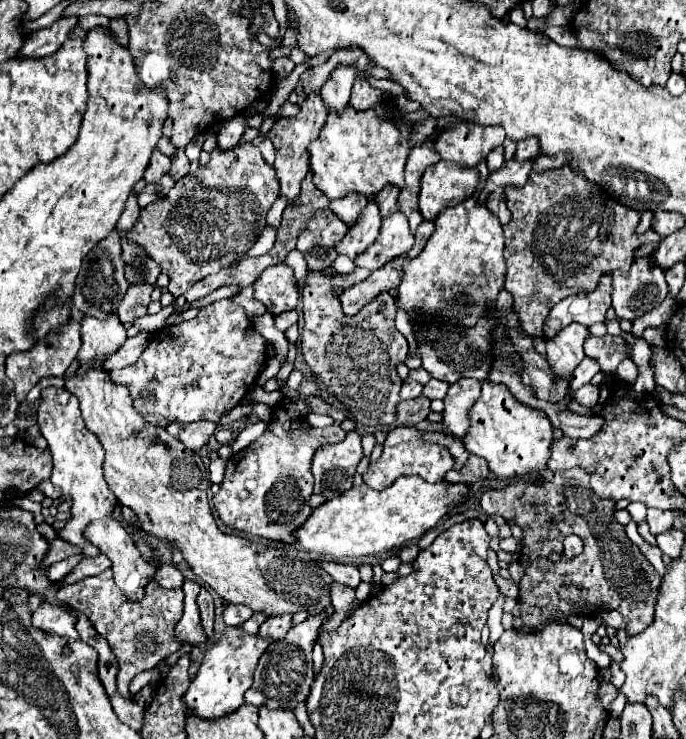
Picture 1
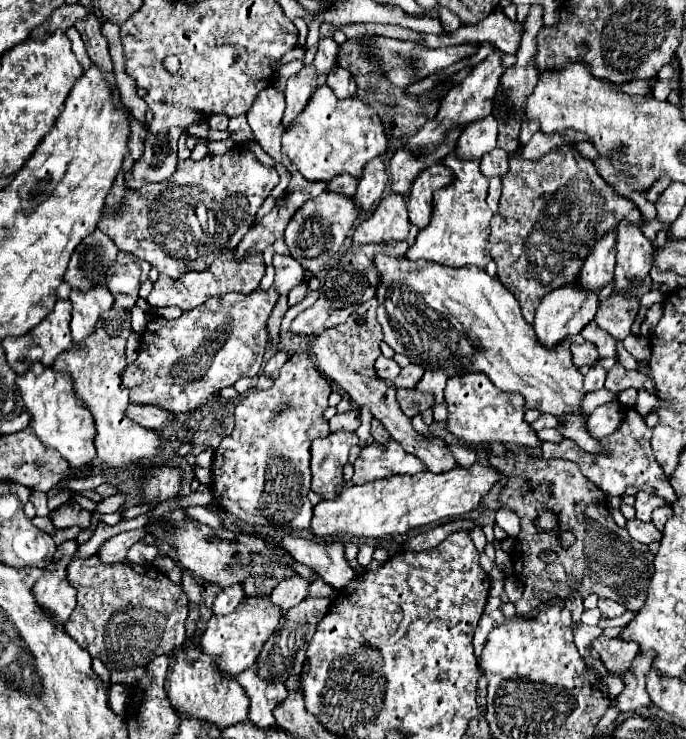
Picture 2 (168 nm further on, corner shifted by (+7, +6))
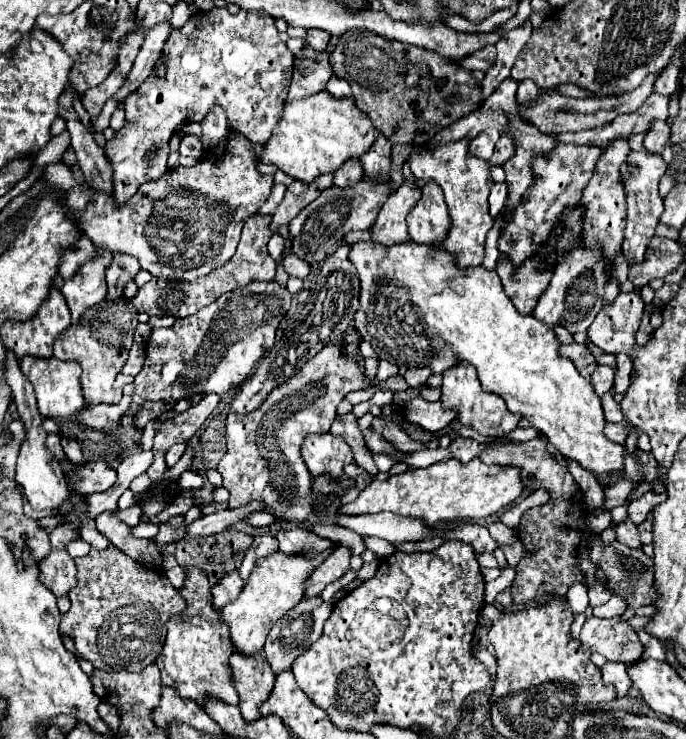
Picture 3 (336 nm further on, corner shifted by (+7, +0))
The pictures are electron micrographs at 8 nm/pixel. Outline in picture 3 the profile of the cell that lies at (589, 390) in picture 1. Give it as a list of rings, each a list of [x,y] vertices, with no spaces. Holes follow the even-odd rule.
[[[597,366],[597,370],[591,374],[591,384],[597,396],[603,396],[613,388],[613,370],[609,366]]]

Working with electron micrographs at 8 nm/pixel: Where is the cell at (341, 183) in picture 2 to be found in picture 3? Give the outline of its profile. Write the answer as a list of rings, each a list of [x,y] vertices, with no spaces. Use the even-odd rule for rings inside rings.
[[[351,160],[349,164],[343,164],[335,174],[333,174],[333,184],[339,188],[355,186],[363,178],[363,168],[359,160]]]

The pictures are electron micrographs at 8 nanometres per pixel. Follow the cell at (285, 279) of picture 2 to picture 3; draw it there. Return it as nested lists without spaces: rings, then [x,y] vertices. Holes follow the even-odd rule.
[[[289,254],[289,256],[283,258],[283,266],[285,266],[285,270],[287,270],[289,276],[301,278],[301,280],[303,280],[303,278],[309,274],[309,270],[311,270],[311,266],[305,264],[305,260],[301,260],[301,258],[293,256],[293,254]]]

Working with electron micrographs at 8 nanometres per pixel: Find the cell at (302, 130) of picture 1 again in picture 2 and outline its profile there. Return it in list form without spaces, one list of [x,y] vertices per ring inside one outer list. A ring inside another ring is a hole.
[[[305,66],[297,76],[287,80],[285,88],[285,116],[283,116],[283,126],[289,126],[289,122],[301,114],[301,110],[307,106],[311,94],[317,90],[317,82],[325,82],[325,74],[317,74],[313,66]]]

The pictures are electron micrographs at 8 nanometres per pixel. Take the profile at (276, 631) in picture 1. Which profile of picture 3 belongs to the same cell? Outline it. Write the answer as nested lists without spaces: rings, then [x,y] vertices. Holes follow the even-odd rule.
[[[337,546],[331,556],[327,556],[325,562],[305,580],[305,596],[317,596],[327,584],[345,576],[350,570],[350,558],[349,548]]]

